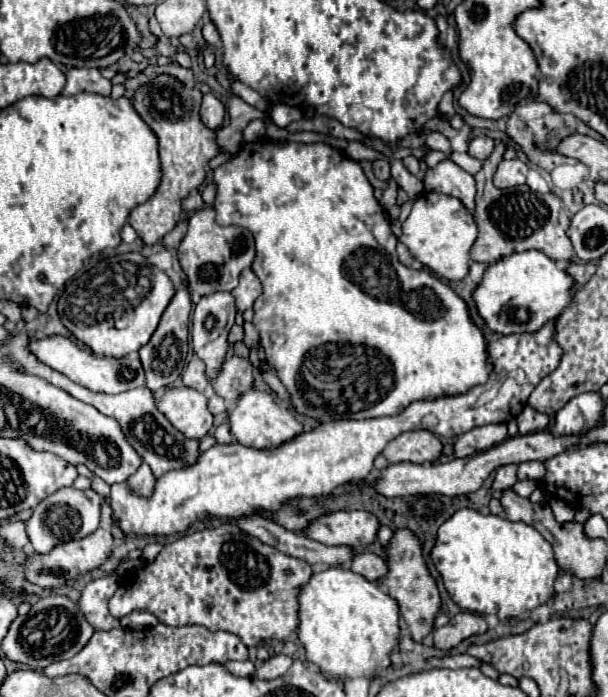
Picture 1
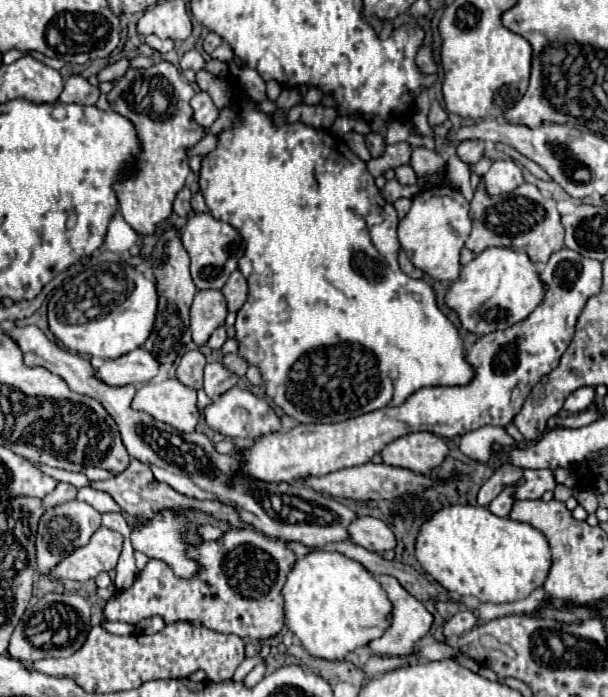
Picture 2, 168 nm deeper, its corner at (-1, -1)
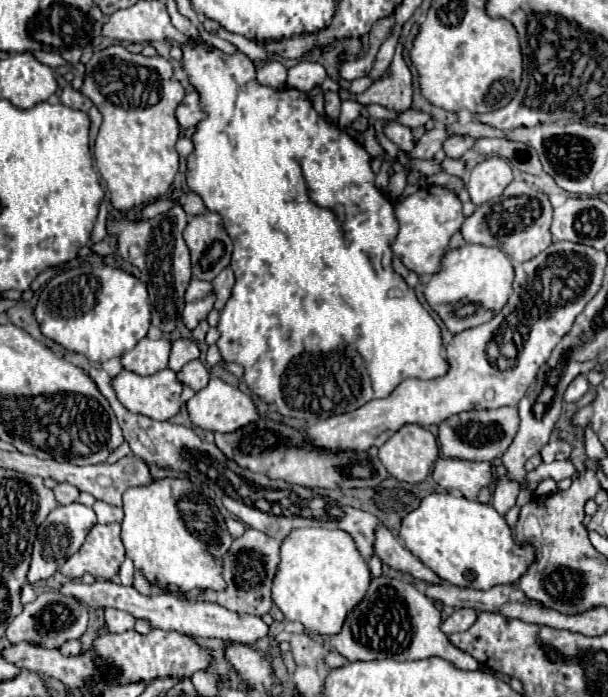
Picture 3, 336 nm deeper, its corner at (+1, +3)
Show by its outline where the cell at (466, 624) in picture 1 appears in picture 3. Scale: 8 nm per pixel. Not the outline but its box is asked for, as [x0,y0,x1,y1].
[442,608,476,636]

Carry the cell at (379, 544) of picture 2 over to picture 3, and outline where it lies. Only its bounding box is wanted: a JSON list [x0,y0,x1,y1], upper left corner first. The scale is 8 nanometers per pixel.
[374,526,442,582]

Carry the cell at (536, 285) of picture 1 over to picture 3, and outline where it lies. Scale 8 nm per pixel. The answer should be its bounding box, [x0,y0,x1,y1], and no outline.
[424,244,512,334]

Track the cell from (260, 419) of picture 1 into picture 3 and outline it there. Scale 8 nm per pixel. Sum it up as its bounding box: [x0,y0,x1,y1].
[186,376,258,432]

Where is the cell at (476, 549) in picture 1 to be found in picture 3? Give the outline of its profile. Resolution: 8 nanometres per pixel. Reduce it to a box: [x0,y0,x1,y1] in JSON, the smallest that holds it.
[400,492,534,590]

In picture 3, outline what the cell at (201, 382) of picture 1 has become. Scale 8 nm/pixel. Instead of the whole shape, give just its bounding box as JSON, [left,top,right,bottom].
[168,338,200,372]

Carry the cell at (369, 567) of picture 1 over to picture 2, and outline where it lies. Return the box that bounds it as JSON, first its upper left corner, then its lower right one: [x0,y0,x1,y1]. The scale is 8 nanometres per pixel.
[368,574,432,656]

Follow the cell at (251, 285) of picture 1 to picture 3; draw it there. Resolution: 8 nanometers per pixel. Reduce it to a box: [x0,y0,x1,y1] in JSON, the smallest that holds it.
[212,268,234,310]

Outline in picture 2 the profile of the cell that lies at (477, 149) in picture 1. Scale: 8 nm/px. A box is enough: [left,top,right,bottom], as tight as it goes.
[456,140,484,164]

